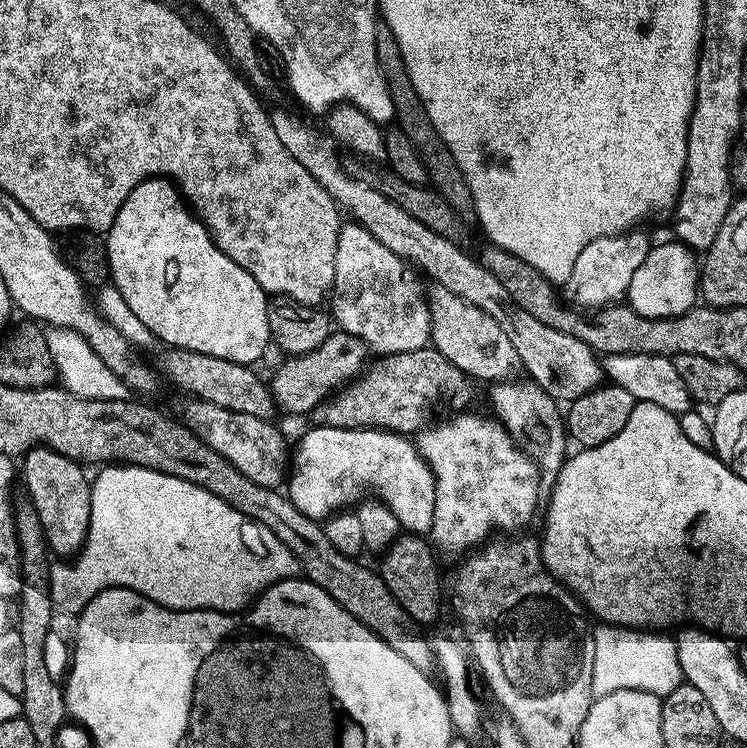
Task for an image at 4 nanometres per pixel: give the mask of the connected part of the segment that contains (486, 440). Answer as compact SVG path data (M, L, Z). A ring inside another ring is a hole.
M460 410L441 424L429 423L428 427L423 429L414 440L420 456L428 463L436 478L434 518L430 540L441 553L442 551L471 553L495 533L492 532L495 528L501 528L504 531L501 533L504 534L516 534L527 529L524 527L531 522L532 515L536 512L536 503L539 500L541 503L542 500L540 468L535 459L521 447L517 437L513 436L499 419L491 415L490 417L479 416L478 413L472 411Z

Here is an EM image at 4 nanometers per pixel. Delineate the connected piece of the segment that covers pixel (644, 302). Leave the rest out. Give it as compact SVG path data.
M679 242L659 244L646 254L646 262L638 266L626 297L628 307L646 318L670 318L688 312L698 300L698 260L693 249Z

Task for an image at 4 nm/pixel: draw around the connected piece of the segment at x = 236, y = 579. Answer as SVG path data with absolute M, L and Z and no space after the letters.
M121 463L119 466L104 466L97 472L100 473L94 476L91 481L91 520L86 542L74 558L69 559L67 562L56 562L60 564L53 563L48 573L52 602L61 612L79 614L94 597L107 588L133 588L136 592L143 594L147 600L152 600L156 604L162 605L163 608L235 612L243 609L253 598L259 597L264 589L269 588L271 584L277 584L279 580L291 580L301 571L300 561L297 560L294 553L266 525L261 524L258 520L250 519L249 516L243 516L238 510L234 510L234 506L222 502L222 498L210 494L210 490L206 490L194 482L186 482L182 478L159 472L153 468L143 468L140 464Z

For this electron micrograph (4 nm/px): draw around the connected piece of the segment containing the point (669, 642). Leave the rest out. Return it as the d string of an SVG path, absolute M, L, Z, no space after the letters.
M597 623L592 630L594 638L594 678L592 679L593 697L614 694L614 690L637 688L653 692L661 698L669 696L684 680L682 668L678 662L678 650L675 639L671 635L663 636L660 630L641 630L626 628L618 624Z

